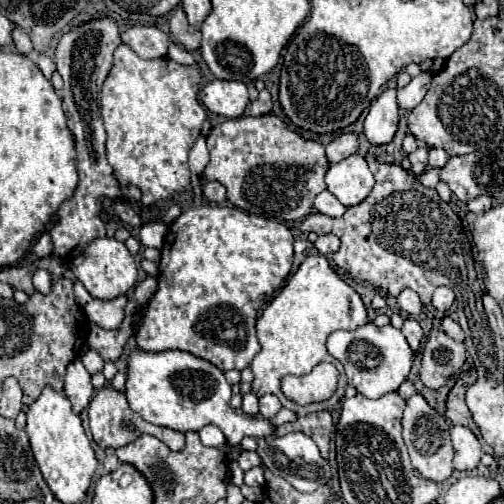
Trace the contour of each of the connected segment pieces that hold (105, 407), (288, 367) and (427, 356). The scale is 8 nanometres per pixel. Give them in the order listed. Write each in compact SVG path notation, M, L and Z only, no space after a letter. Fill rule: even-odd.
M104 387L96 393L96 397L92 399L90 407L90 431L94 435L94 441L106 449L106 447L124 447L126 443L132 443L134 439L138 439L140 435L144 433L150 433L154 437L158 437L162 443L166 443L172 451L180 451L184 449L186 445L186 439L184 439L184 433L180 431L174 431L174 429L168 429L168 427L158 427L158 425L152 425L148 421L144 421L138 413L134 413L130 407L128 407L128 401L126 401L126 395L124 393L118 393L116 389L112 387Z
M308 255L302 261L300 269L292 277L288 277L284 289L274 297L274 301L258 317L256 327L258 327L258 341L260 341L262 349L250 365L254 371L252 391L256 391L258 397L262 397L266 393L276 395L280 399L280 403L286 409L294 411L298 417L310 415L310 413L316 413L322 409L332 411L334 405L344 397L348 381L346 381L342 363L328 353L326 339L330 333L334 333L338 329L354 331L366 323L368 323L368 313L366 313L366 307L364 307L360 295L332 271L326 257ZM322 361L330 361L338 367L338 371L340 371L338 389L332 395L332 399L328 399L326 403L316 403L316 405L310 405L310 411L300 411L300 405L290 403L290 399L286 399L282 395L280 379L282 379L282 375L306 375Z
M432 329L422 349L420 379L428 389L442 387L450 375L458 373L466 361L464 343L450 339L444 331Z

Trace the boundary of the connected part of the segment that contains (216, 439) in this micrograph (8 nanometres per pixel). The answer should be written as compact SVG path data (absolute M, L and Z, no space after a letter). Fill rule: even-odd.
M214 425L202 427L202 429L198 431L198 435L200 435L200 439L202 439L202 443L204 443L206 447L222 447L222 445L226 445L224 433L222 433L218 427L214 427Z

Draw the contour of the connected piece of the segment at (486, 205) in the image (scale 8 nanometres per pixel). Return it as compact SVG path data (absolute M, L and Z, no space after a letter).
M480 195L468 203L468 211L476 213L476 215L490 211L490 207L492 207L492 199L489 195Z

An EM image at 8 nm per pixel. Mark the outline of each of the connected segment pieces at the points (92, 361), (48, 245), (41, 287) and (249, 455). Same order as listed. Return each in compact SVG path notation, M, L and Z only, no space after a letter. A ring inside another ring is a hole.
M88 349L88 353L82 355L80 361L84 363L84 367L86 367L86 371L90 375L96 375L96 373L100 373L104 369L104 361L102 361L102 357L94 349Z
M42 233L40 235L40 239L36 241L36 245L34 245L34 253L38 255L38 257L46 257L46 255L50 255L52 253L52 239L50 239L50 235L48 233Z
M38 269L36 273L34 273L34 287L36 287L36 291L40 291L40 293L50 293L50 287L52 287L52 279L50 279L50 275L48 275L48 271L44 271L44 269Z
M242 451L240 457L238 457L238 463L240 463L240 467L242 467L244 471L248 471L248 469L252 469L252 467L262 465L262 459L258 457L256 451Z

